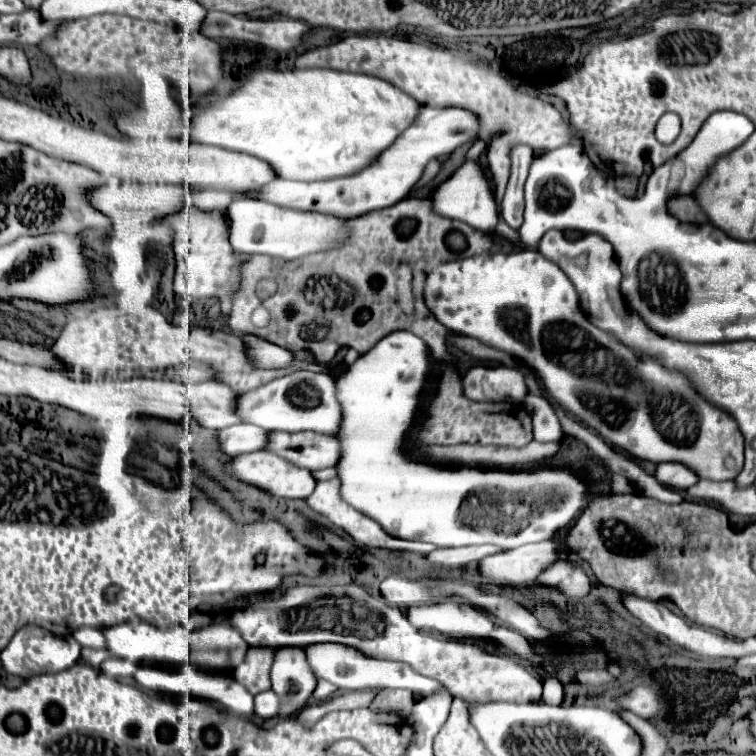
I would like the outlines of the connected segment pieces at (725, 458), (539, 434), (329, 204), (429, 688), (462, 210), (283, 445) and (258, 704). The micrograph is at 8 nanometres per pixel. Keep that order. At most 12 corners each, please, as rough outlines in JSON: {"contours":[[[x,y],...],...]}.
{"contours":[[[538,251],[440,263],[426,307],[636,459],[732,481],[736,421],[620,345]],[[542,395],[524,401],[536,441],[558,441],[562,425]],[[420,107],[364,171],[244,193],[346,219],[402,201],[432,159],[478,137],[470,111]],[[340,643],[304,647],[318,679],[344,691],[442,685],[406,663],[364,657]],[[478,163],[432,193],[438,215],[494,233],[496,201]],[[270,433],[264,449],[310,471],[336,465],[336,437]],[[272,691],[254,697],[254,713],[262,719],[278,715]]]}

